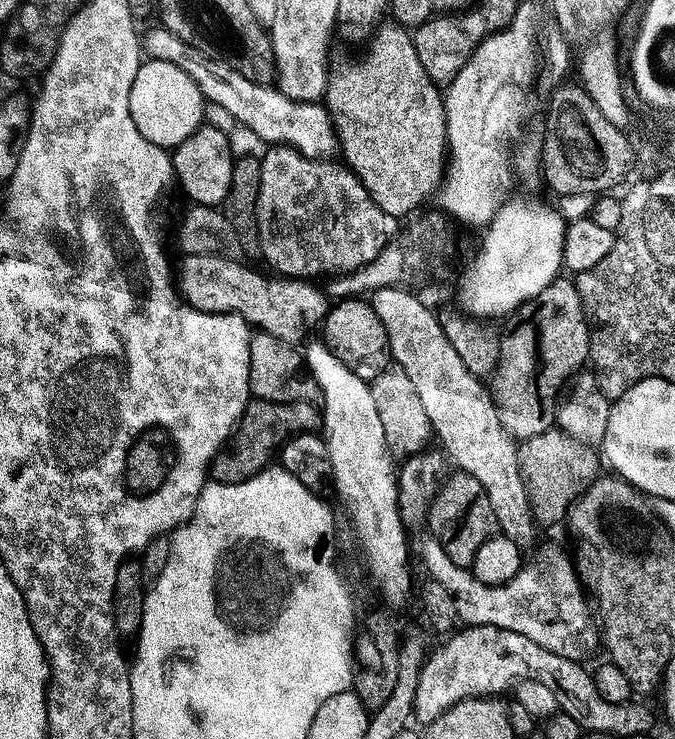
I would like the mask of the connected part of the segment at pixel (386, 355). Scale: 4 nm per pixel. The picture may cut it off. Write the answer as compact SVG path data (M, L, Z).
M353 298L339 301L331 309L325 321L322 332L323 343L358 378L373 382L378 377L393 367L392 351L390 350L390 338L386 338L386 326L382 326L382 318L372 308L371 303L364 298Z

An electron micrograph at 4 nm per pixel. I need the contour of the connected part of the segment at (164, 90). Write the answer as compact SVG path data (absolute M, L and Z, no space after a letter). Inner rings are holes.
M149 59L141 63L130 90L130 114L134 118L134 126L138 126L146 142L154 142L154 146L165 150L174 150L205 123L204 108L206 101L199 86L182 70L170 62Z

